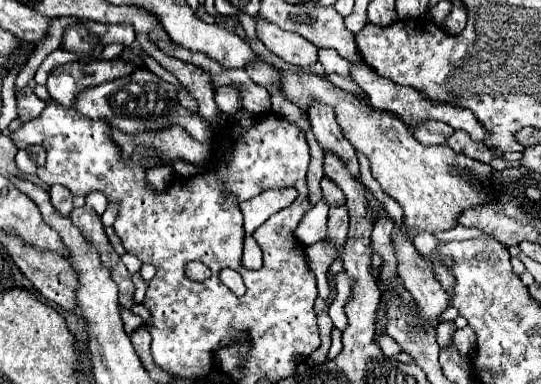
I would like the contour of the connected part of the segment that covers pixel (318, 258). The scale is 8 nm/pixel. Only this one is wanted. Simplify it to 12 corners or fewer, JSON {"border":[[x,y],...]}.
{"border":[[328,241],[308,247],[308,265],[316,273],[318,296],[338,253]]}

